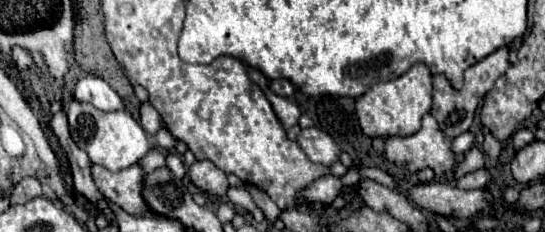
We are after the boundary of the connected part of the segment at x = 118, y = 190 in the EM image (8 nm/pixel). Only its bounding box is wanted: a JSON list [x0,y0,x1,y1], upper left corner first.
[91,165,151,215]

